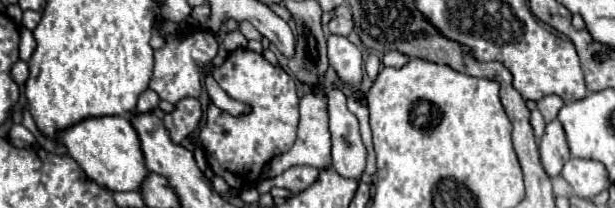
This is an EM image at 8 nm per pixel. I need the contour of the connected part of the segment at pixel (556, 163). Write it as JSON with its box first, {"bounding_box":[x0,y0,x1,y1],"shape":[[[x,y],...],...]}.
{"bounding_box":[539,120,571,178],"shape":[[[553,120],[545,126],[545,134],[541,138],[539,152],[541,152],[541,164],[543,164],[545,172],[551,178],[559,176],[563,164],[571,158],[567,138],[565,138],[565,132],[563,132],[563,126],[559,120]]]}

